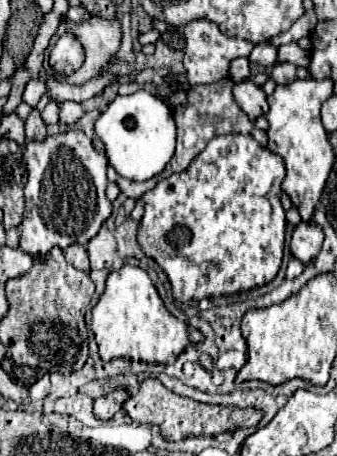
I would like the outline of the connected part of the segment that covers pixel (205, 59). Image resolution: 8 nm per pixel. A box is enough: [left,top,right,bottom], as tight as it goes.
[183,18,253,86]

